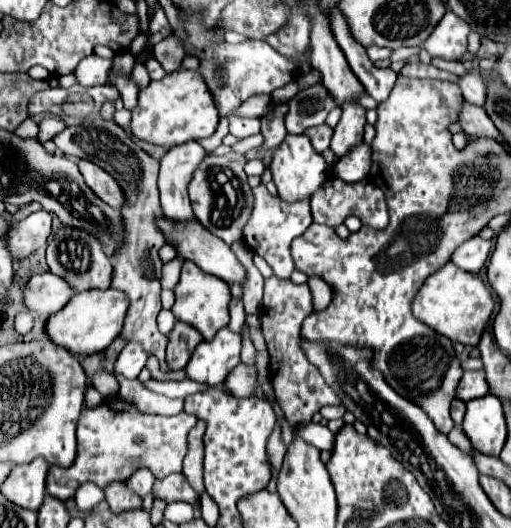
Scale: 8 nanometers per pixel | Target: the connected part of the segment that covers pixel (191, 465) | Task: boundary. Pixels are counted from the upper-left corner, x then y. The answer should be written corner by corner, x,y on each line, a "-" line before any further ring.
199,420
189,432
189,452
183,460
183,474
197,492
203,492
203,434
205,420

